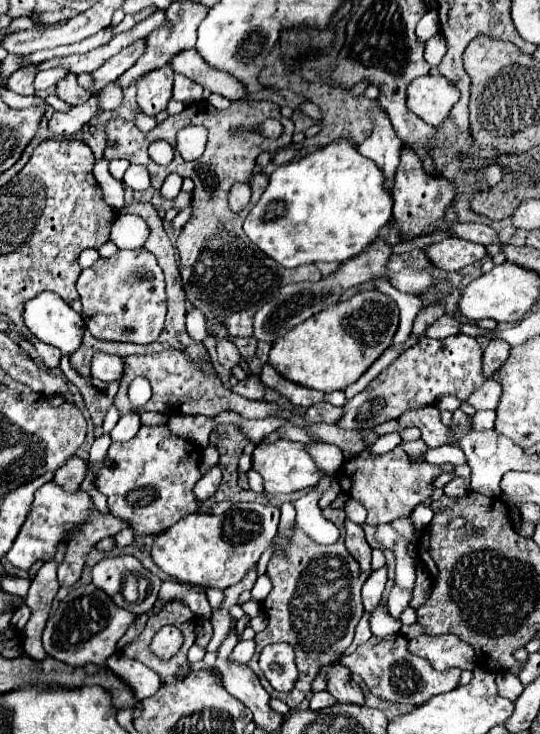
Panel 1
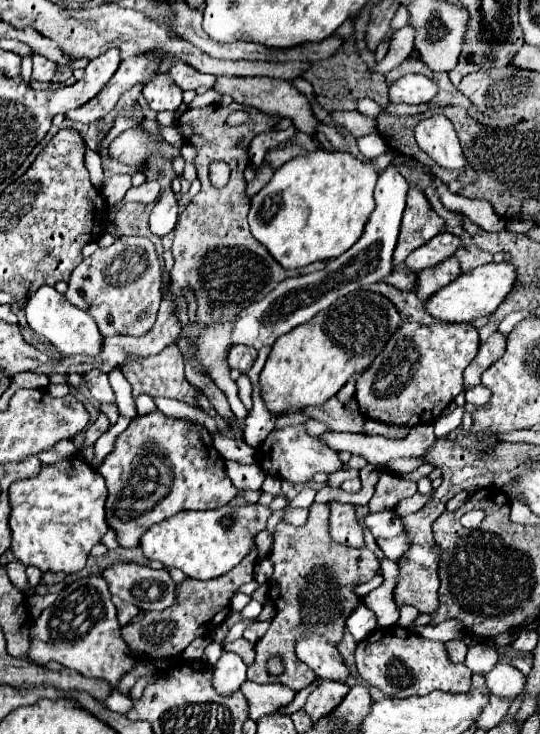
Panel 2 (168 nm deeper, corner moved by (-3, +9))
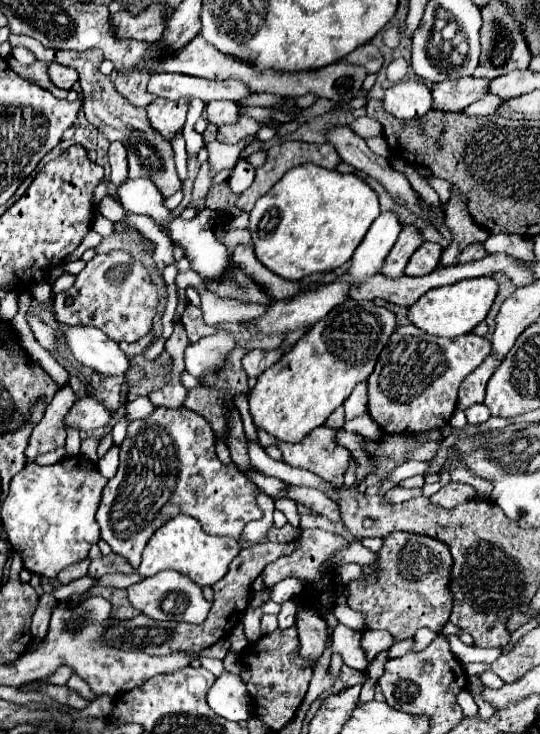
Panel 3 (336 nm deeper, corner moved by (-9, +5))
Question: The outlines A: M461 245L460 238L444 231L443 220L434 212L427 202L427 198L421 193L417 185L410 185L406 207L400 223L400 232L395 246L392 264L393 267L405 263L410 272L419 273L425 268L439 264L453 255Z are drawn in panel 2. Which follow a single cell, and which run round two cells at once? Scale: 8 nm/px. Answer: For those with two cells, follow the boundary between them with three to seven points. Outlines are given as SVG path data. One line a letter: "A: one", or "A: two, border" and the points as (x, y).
A: two, border (443, 231), (441, 230), (417, 247), (404, 262)

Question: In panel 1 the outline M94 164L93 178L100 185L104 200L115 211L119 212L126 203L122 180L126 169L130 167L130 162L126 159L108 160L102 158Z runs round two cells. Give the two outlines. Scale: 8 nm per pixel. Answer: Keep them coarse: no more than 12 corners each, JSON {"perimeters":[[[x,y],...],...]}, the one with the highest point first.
{"perimeters":[[[110,160],[94,163],[106,203],[119,210],[126,203],[124,185],[108,171]],[[110,160],[108,171],[116,180],[123,180],[130,162]]]}

